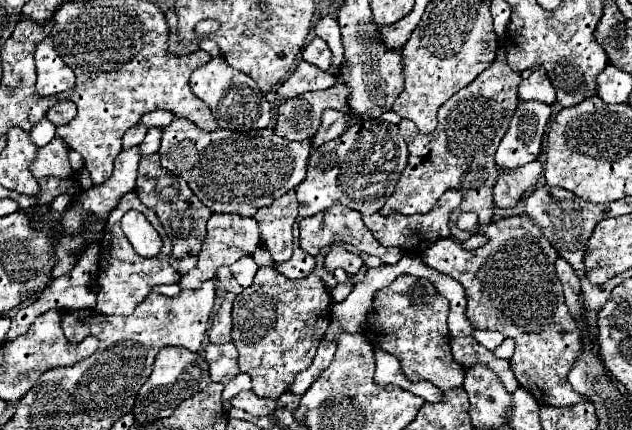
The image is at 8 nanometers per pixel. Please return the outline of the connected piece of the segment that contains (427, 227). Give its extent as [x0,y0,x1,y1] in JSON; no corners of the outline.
[363,190,461,256]

